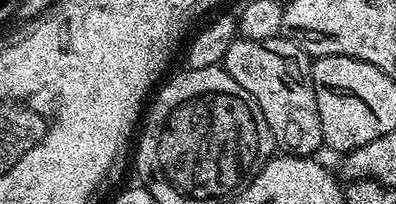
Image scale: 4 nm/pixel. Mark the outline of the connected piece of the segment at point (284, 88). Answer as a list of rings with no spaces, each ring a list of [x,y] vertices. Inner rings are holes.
[[[236,38],[223,61],[226,72],[255,98],[273,135],[273,143],[282,153],[312,157],[323,148],[319,110],[315,102],[311,57],[296,39],[247,40]]]

